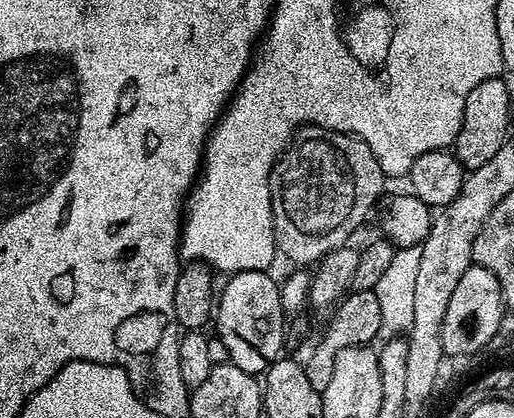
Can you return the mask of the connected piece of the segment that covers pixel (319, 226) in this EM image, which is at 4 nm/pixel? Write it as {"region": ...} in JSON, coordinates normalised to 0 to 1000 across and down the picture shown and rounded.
{"region":[[[586,301],[570,318],[554,361],[539,376],[523,409],[527,502],[531,505],[531,567],[541,605],[570,629],[570,636],[609,636],[644,598],[677,586],[685,536],[702,536],[718,517],[726,486],[753,440],[753,426],[722,368],[722,349],[677,316],[654,316],[623,301]]]}

